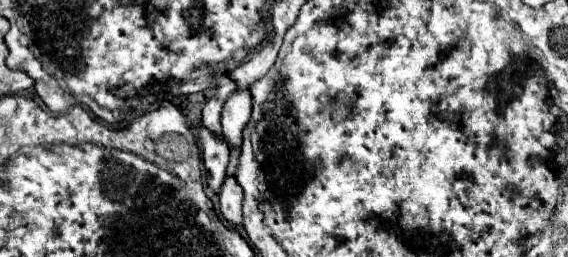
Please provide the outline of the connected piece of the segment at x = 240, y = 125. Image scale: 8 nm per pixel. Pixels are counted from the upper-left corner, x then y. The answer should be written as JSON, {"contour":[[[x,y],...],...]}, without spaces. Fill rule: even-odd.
{"contour":[[[234,90],[222,108],[222,136],[230,148],[228,174],[236,174],[238,154],[242,146],[242,130],[252,114],[252,94],[250,90]]]}

